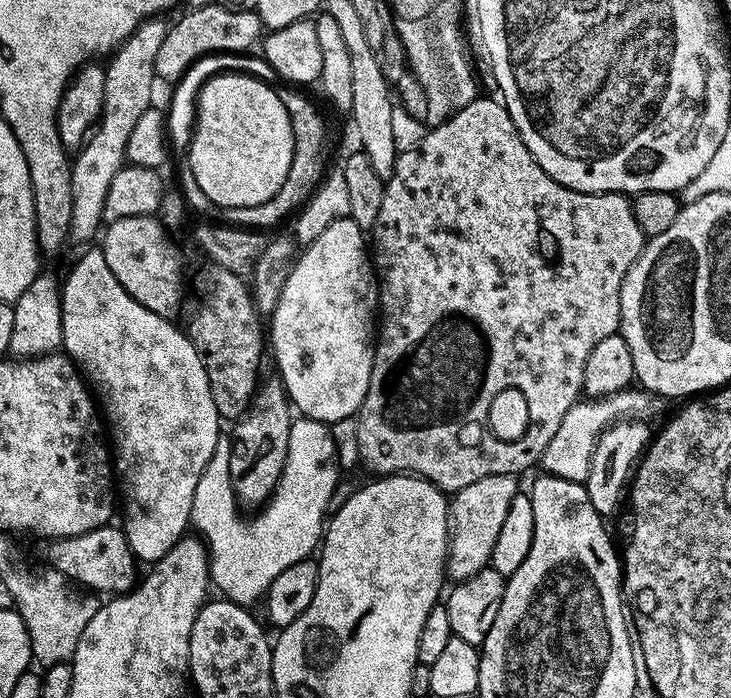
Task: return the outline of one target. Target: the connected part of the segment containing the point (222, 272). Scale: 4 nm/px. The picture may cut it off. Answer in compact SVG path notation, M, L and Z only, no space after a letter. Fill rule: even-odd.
M214 263L207 267L198 269L196 277L190 280L191 291L196 291L200 301L186 327L186 335L202 358L216 412L222 418L239 418L249 411L262 380L260 363L264 352L266 356L266 328L260 325L262 313L256 308L245 277L230 274L230 270Z

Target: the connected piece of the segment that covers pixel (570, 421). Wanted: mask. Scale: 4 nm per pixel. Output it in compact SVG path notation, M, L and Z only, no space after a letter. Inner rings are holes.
M636 386L609 396L581 399L570 410L566 410L566 418L562 418L562 426L558 426L558 434L550 438L550 446L546 446L539 467L547 475L584 484L590 474L590 462L601 434L617 420L647 417L646 414L651 410L652 403L654 403L653 397Z

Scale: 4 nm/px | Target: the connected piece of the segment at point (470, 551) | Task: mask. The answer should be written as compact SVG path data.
M490 474L490 478L482 478L478 482L473 482L471 486L466 486L458 490L451 497L448 506L448 566L446 576L449 581L459 582L478 574L478 570L489 567L494 542L498 539L498 533L502 531L502 521L510 510L510 502L518 495L517 477L506 474Z

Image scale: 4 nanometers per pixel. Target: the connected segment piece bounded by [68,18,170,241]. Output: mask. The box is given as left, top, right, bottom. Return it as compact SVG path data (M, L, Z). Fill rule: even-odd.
M153 18L144 21L126 38L123 44L111 53L104 73L106 74L106 94L102 114L83 148L75 153L71 161L70 174L70 226L71 239L97 239L102 225L105 223L104 207L106 206L106 190L110 190L110 182L114 182L114 174L122 170L126 163L126 142L133 132L138 118L147 108L153 107L152 83L157 83L156 59L162 42L166 42L166 34L170 27L164 18ZM112 60L112 61L111 61ZM97 231L97 232L96 232Z

